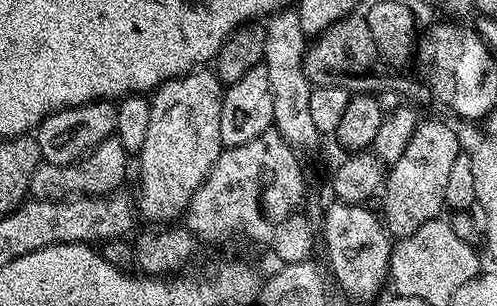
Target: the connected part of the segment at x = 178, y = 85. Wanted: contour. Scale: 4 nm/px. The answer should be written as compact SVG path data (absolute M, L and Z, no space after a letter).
M200 67L185 73L181 77L174 77L171 81L167 81L164 85L154 90L153 96L150 98L151 114L149 115L149 132L145 138L145 147L137 154L139 161L139 193L137 192L137 213L140 218L143 217L147 223L171 223L176 219L182 218L187 212L187 204L193 199L193 195L197 191L197 187L201 187L201 183L209 175L209 171L213 167L213 163L217 163L219 154L223 152L225 146L221 139L221 103L225 86L219 82L217 75L207 67Z

